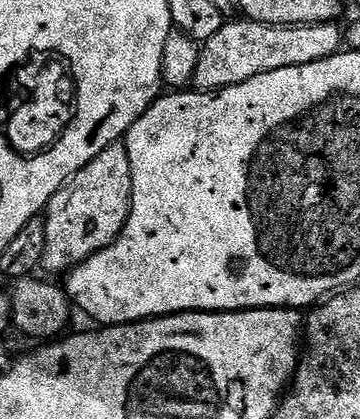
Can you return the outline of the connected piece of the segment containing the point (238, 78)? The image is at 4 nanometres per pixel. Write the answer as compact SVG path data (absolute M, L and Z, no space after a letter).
M238 18L235 24L223 23L220 34L212 34L212 38L208 38L199 47L193 87L199 92L217 92L219 88L248 82L248 78L256 78L272 70L327 60L328 57L335 56L344 44L344 32L341 27L338 29L338 26L334 22L328 24L261 24L245 18Z

